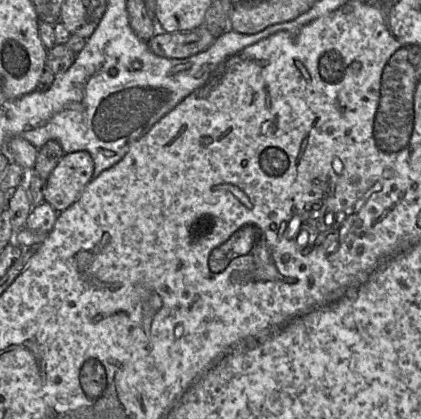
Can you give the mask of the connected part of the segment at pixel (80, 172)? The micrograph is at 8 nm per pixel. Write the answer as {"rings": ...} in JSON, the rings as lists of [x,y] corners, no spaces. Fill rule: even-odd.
{"rings":[[[84,150],[66,153],[51,171],[43,188],[44,201],[57,212],[74,203],[92,180],[94,161]]]}

